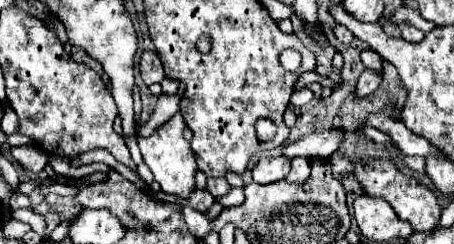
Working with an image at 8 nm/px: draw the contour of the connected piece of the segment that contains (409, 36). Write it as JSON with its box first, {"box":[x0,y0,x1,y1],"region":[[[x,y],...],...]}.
{"box":[399,24,425,42],"region":[[[399,24],[399,30],[401,30],[401,38],[407,42],[421,42],[425,38],[425,34],[421,30],[411,28],[409,24]]]}

